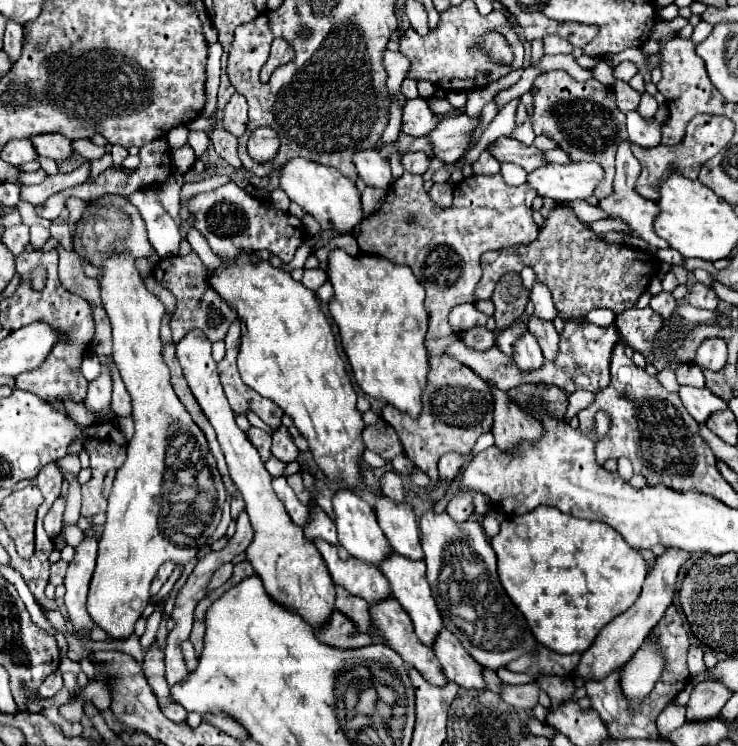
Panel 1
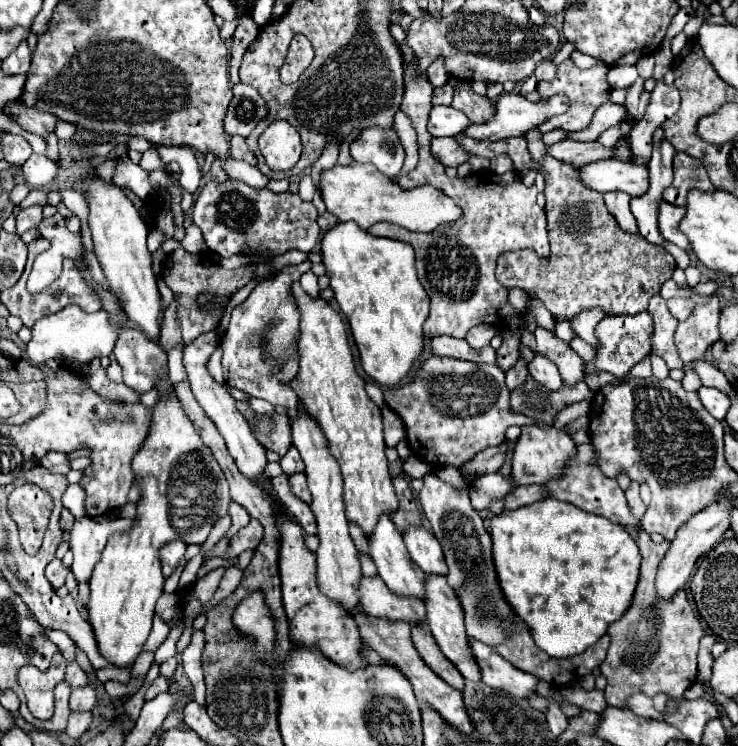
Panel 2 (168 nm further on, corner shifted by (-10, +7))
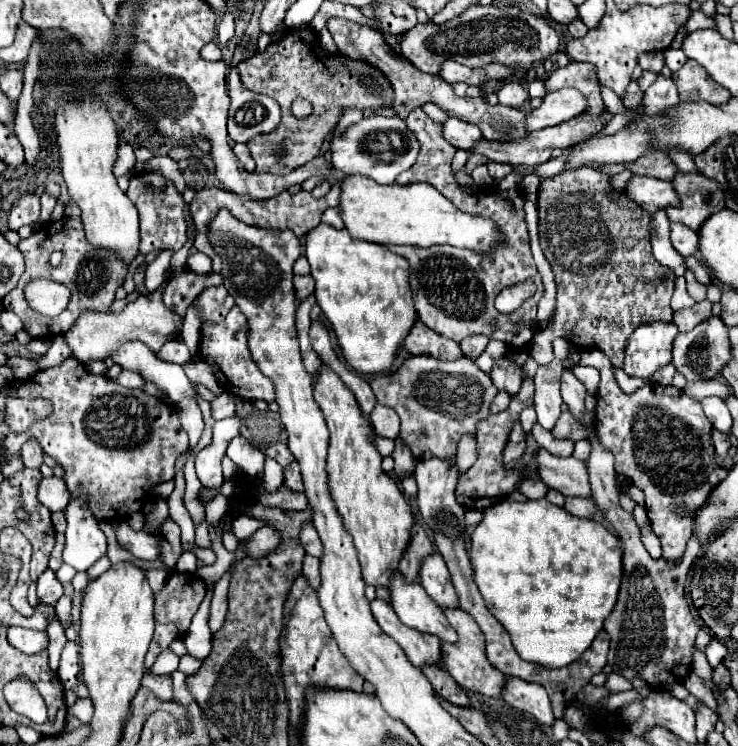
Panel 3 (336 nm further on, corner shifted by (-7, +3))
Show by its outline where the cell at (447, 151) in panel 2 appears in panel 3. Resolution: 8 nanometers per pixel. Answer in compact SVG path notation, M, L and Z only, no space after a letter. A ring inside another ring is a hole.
M601 111L599 115L579 115L579 117L573 117L561 125L555 125L555 127L549 127L549 129L539 129L539 131L533 131L529 137L525 137L525 141L515 141L513 145L497 145L497 141L479 141L477 143L477 149L473 149L473 153L481 153L481 155L487 155L489 161L499 161L499 163L509 163L513 167L517 165L525 165L525 167L535 167L539 163L545 163L549 161L549 155L553 149L567 149L575 143L579 143L581 139L587 139L589 135L595 135L599 133L603 127L605 127L605 119L603 119L603 113Z

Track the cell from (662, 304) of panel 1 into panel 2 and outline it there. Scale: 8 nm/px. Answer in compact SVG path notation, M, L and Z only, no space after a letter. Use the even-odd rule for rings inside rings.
M672 297L672 299L668 299L668 309L670 309L670 313L672 313L678 321L686 319L686 317L692 313L694 305L696 305L696 303L694 303L692 299L682 299L682 297Z

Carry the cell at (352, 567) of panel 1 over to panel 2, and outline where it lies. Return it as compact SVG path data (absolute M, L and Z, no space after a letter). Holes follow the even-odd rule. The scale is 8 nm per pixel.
M362 575L356 587L356 595L360 599L360 607L368 615L386 617L390 621L408 621L408 623L424 623L424 603L416 597L404 597L390 591L380 577Z

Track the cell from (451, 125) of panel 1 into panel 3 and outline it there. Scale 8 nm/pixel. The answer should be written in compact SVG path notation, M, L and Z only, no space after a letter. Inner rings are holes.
M577 89L551 91L543 99L543 105L527 115L529 129L537 131L537 129L559 125L561 121L569 121L569 117L577 117L577 115L585 113L587 107L589 107L589 103L585 99L585 95Z

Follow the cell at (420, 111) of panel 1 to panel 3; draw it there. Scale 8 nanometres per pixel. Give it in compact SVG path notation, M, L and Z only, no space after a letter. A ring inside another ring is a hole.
M447 119L447 123L443 125L443 133L445 133L445 139L453 147L465 149L465 151L471 151L475 147L475 143L479 143L483 139L483 133L477 125L465 123L461 119Z

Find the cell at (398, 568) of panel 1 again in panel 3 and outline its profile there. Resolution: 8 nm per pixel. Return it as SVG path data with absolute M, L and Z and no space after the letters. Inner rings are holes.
M447 609L445 611L449 623L455 627L455 631L459 633L459 641L457 645L443 645L445 649L445 669L447 673L467 691L473 693L481 693L485 697L493 697L493 699L501 699L501 693L507 685L507 675L503 675L499 669L495 669L489 659L485 657L485 637L483 633L479 633L479 625L473 621L473 617L469 617L469 613L461 611L461 609Z

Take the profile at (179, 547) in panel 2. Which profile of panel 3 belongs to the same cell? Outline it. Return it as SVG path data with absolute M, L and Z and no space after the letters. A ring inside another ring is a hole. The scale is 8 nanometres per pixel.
M117 521L115 523L115 535L117 535L117 543L131 551L137 559L143 561L155 561L159 559L159 549L157 549L157 539L149 533L141 533L141 531L133 531L129 527L127 521Z

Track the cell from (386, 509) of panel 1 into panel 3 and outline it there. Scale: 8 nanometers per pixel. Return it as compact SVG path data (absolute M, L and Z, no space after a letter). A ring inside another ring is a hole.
M431 553L431 557L427 557L423 561L423 565L421 565L421 585L441 609L459 607L449 569L447 569L447 565L445 565L445 561L439 553Z

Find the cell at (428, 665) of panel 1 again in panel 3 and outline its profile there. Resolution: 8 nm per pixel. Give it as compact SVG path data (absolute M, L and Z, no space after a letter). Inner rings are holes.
M435 665L429 669L423 669L423 673L431 681L435 693L439 697L443 697L445 701L449 701L457 707L469 707L469 699L467 699L465 691L453 681L453 677L445 669L437 669L437 665Z

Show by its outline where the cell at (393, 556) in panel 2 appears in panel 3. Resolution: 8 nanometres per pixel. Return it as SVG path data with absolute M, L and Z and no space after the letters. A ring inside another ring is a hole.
M395 573L389 591L391 605L405 625L419 633L435 635L445 643L457 643L457 631L449 625L445 613L419 583L407 585L401 573Z

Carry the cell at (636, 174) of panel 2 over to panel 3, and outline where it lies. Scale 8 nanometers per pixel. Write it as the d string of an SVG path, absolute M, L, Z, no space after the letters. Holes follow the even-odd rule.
M635 175L627 183L627 193L629 193L629 197L635 197L635 201L643 209L647 209L649 213L681 205L679 195L677 195L671 181L667 183L667 181L657 181L657 179L651 179L651 177Z

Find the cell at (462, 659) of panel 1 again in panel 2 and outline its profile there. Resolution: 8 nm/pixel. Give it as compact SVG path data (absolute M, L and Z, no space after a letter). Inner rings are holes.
M468 639L468 645L480 667L482 683L486 683L488 687L502 689L514 697L526 697L536 689L536 677L512 667L494 649L488 649L488 645L476 639Z

